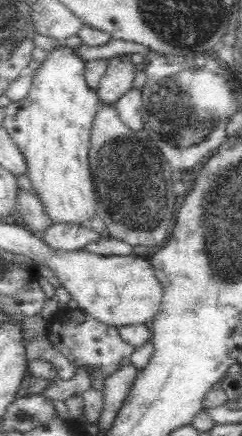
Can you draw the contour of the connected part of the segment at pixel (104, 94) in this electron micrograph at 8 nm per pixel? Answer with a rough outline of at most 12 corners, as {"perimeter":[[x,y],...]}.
{"perimeter":[[127,55],[108,58],[97,87],[102,105],[115,106],[132,89],[136,68]]}

